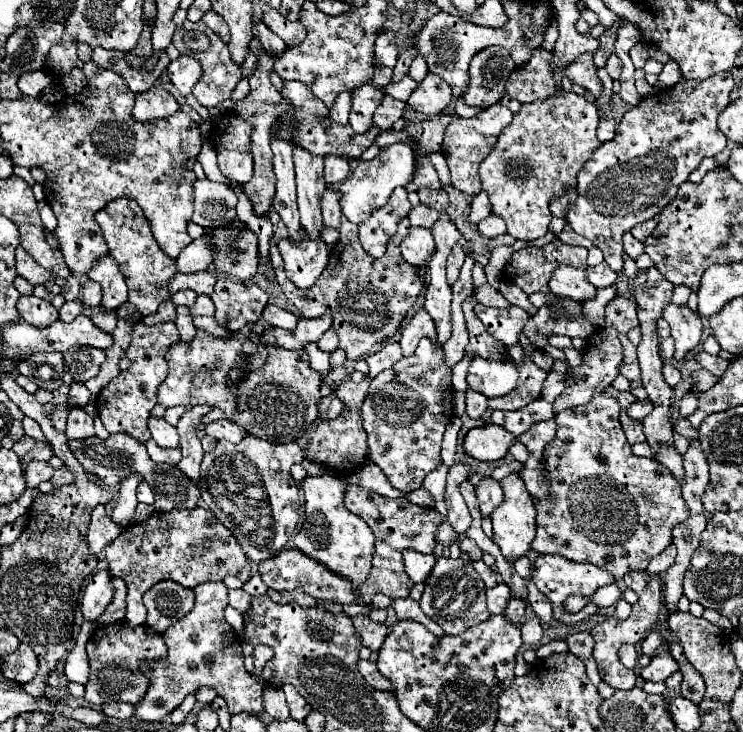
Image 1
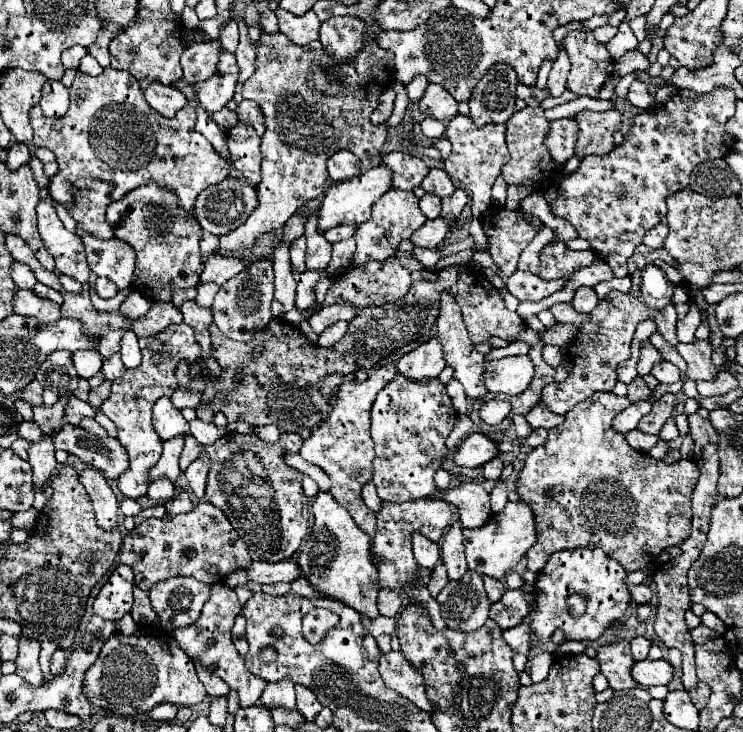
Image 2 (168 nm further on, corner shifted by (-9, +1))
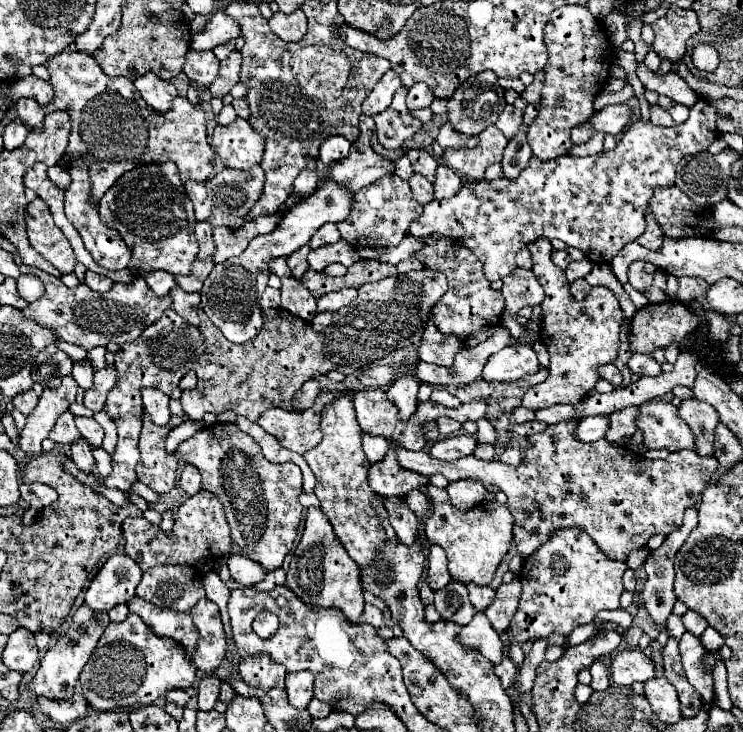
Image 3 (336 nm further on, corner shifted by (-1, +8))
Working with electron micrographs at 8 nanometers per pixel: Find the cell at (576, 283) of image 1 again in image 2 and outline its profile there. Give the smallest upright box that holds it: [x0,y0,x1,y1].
[506,270,566,302]

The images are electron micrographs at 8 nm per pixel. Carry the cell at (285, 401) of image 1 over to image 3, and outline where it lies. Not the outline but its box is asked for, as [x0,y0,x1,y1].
[182,269,446,421]

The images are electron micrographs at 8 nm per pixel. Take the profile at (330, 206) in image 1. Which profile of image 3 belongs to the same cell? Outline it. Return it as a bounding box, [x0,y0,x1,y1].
[310,223,340,249]

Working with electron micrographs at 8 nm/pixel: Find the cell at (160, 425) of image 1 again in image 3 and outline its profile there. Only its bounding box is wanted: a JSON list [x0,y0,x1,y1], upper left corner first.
[142,389,172,425]

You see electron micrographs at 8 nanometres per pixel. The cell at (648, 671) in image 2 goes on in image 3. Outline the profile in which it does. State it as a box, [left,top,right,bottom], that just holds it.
[610,649,654,685]

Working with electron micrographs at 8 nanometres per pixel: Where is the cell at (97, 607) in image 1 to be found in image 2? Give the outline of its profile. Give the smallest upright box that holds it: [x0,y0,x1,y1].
[94,564,136,620]

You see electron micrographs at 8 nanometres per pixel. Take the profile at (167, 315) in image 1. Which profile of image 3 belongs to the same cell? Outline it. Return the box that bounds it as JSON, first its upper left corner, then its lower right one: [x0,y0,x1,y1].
[20,263,172,351]

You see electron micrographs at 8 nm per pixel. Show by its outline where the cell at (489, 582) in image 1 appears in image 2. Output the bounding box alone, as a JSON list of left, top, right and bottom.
[482,576,506,604]

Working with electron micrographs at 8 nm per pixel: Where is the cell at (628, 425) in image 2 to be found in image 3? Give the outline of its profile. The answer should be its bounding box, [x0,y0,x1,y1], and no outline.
[578,415,608,441]

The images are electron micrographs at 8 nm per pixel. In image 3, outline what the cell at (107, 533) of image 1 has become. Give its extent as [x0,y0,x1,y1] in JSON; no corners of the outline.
[70,439,94,473]

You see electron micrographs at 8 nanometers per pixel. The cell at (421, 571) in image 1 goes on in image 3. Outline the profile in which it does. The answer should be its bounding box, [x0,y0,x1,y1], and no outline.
[384,497,420,547]

